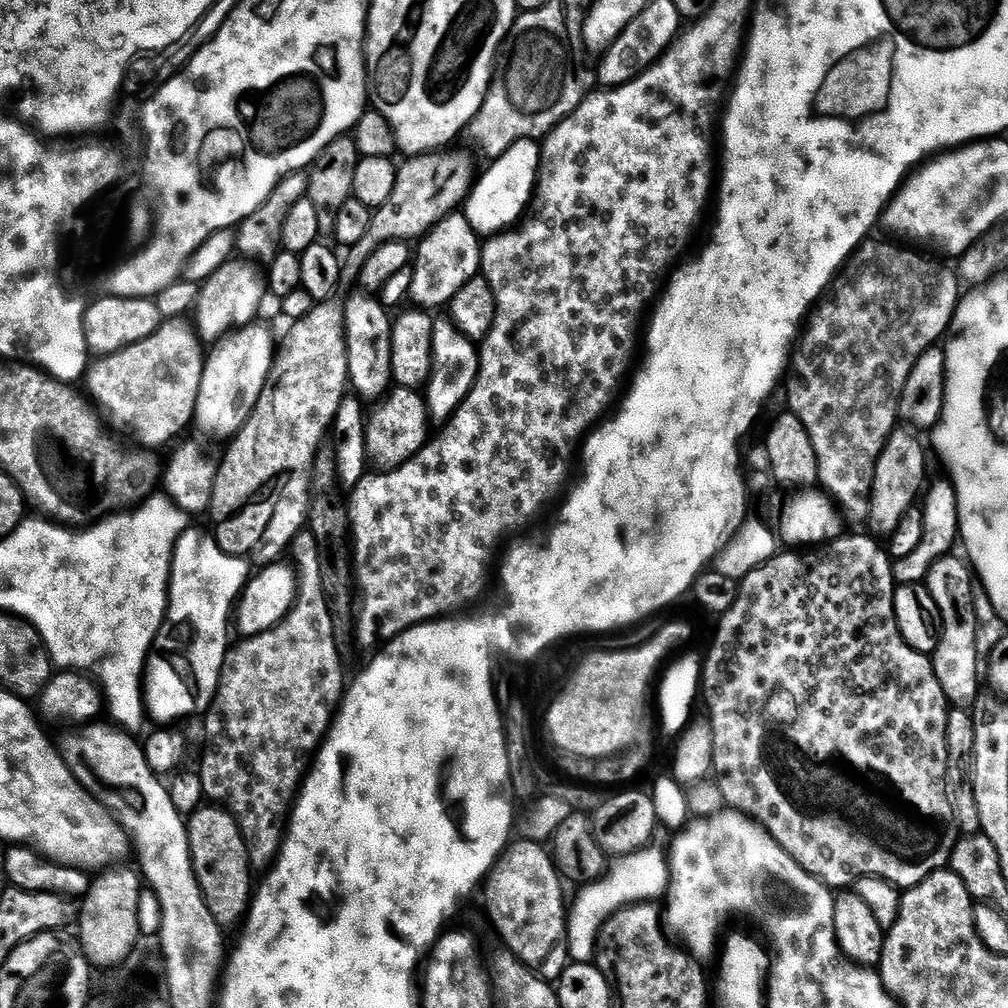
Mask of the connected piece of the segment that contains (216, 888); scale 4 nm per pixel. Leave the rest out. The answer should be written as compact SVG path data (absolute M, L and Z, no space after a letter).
M223 806L200 808L187 817L189 850L192 868L196 872L206 906L222 929L230 930L235 924L245 923L254 895L254 869L248 859L248 847L242 830L232 813Z

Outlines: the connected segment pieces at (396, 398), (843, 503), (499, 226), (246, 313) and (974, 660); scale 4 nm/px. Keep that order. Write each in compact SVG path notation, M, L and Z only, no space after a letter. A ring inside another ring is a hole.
M393 387L388 395L383 397L380 406L373 416L371 414L367 417L365 442L367 459L371 467L374 466L376 468L373 469L386 473L401 468L403 464L410 462L419 452L429 447L430 413L427 399L415 388Z
M869 238L860 245L854 259L851 261L850 267L839 277L834 291L815 309L814 315L811 317L811 320L813 319L812 325L808 328L808 337L805 340L803 337L799 341L798 347L794 352L794 368L796 364L796 372L800 375L804 388L793 390L792 404L790 404L791 412L804 423L814 442L814 448L818 454L818 466L820 467L819 483L846 512L848 510L856 516L864 517L867 517L870 512L872 483L876 477L876 467L880 461L880 456L884 453L884 447L891 440L892 433L896 431L898 421L902 416L902 401L908 387L910 374L915 370L917 364L920 363L920 359L931 348L937 347L945 339L946 333L951 329L952 320L956 316L956 308L960 305L962 299L962 291L960 292L962 280L953 269L951 272L946 265L939 264L938 261L931 260L930 257L923 256L920 252L911 252L908 248L899 248L896 244L887 244L884 240L876 239Z
M519 140L510 146L510 150L506 150L506 154L495 157L485 172L483 169L462 208L463 216L477 236L487 238L511 229L529 211L528 203L531 200L533 203L538 188L540 149L541 145L537 141Z
M233 258L199 285L199 296L194 305L194 323L201 341L219 342L237 328L253 323L269 295L268 282L263 271L248 258ZM196 314L196 316L195 316Z
M956 554L943 556L937 560L929 569L926 578L926 590L934 598L936 611L939 619L944 619L944 632L939 633L936 650L932 656L932 665L938 674L938 682L942 682L942 690L946 694L949 705L957 709L971 709L975 702L976 695L980 692L980 680L982 684L982 660L976 653L976 608L972 605L972 580L974 584L974 572L963 559L956 557Z

